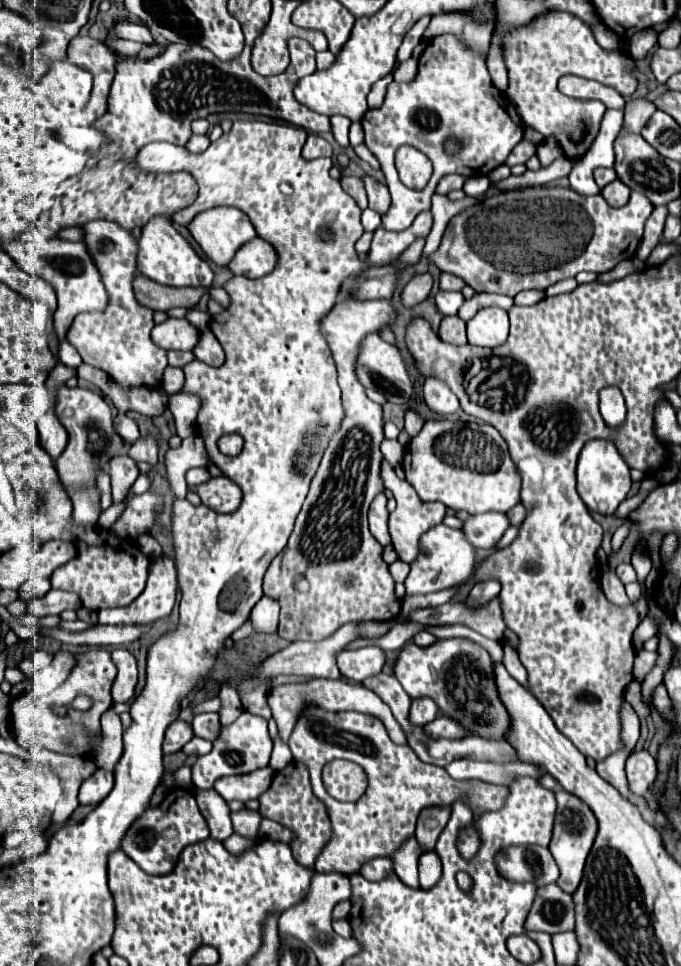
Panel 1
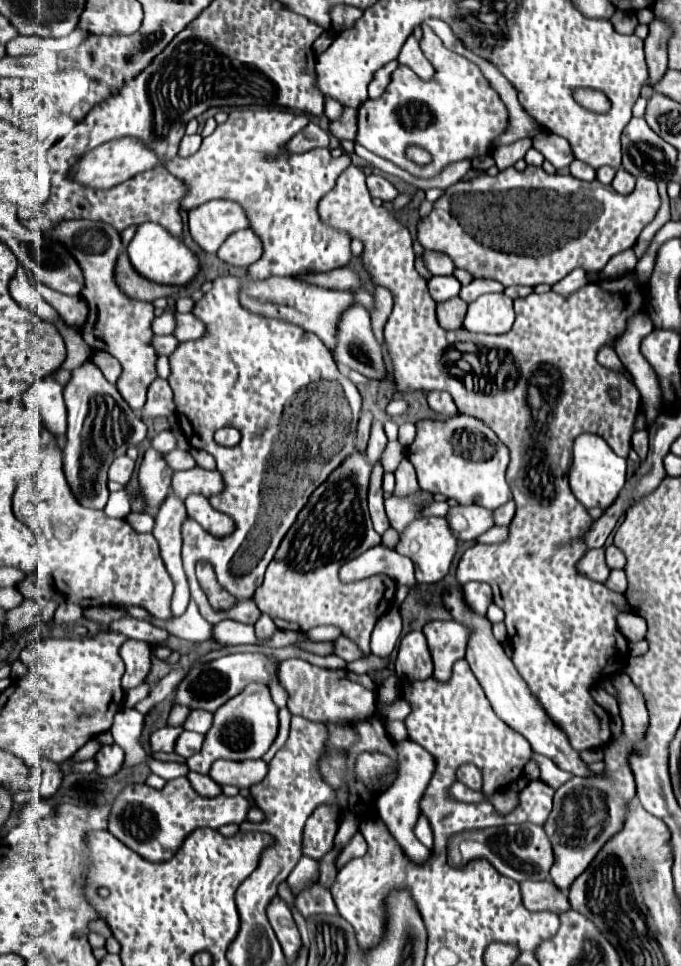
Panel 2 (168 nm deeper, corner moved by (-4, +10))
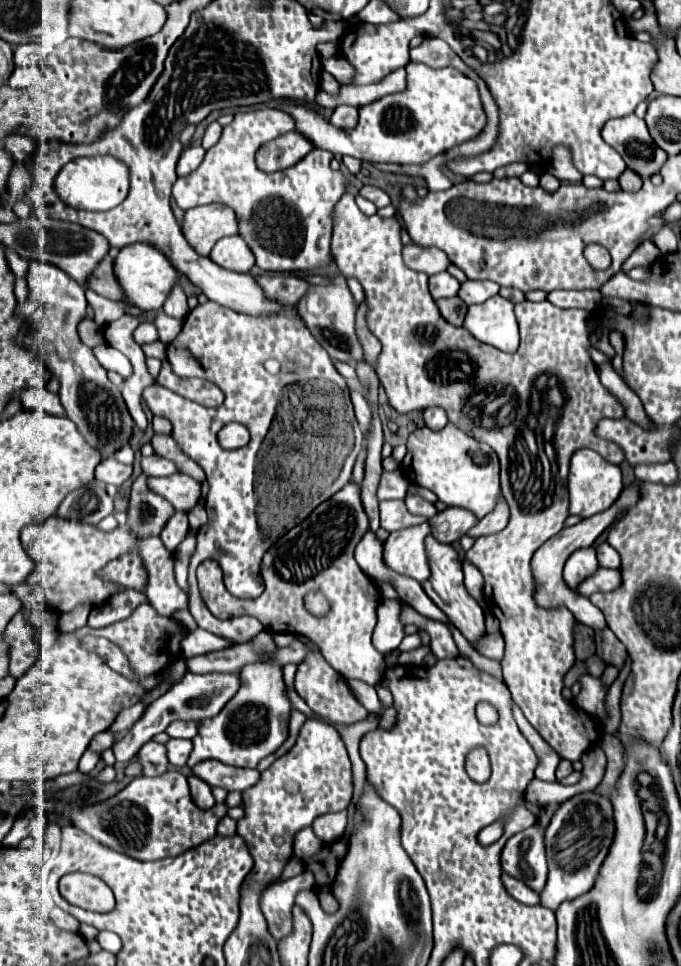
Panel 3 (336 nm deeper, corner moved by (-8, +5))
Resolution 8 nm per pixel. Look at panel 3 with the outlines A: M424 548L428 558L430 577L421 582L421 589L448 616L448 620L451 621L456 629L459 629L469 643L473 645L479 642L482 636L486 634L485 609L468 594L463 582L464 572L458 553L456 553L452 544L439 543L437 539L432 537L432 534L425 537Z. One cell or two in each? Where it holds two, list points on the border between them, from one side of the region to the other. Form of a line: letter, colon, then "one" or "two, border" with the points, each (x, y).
A: one

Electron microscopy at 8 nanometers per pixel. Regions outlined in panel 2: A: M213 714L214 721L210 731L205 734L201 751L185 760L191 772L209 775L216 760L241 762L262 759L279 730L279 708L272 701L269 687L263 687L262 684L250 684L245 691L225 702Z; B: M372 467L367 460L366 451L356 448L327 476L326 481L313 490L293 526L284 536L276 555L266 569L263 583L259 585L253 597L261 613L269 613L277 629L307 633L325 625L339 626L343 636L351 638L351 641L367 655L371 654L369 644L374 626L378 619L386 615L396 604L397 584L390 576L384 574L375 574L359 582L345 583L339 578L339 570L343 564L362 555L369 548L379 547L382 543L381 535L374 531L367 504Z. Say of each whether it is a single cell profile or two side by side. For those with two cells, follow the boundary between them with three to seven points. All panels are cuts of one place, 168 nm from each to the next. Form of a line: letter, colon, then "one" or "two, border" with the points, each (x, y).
A: one
B: one

